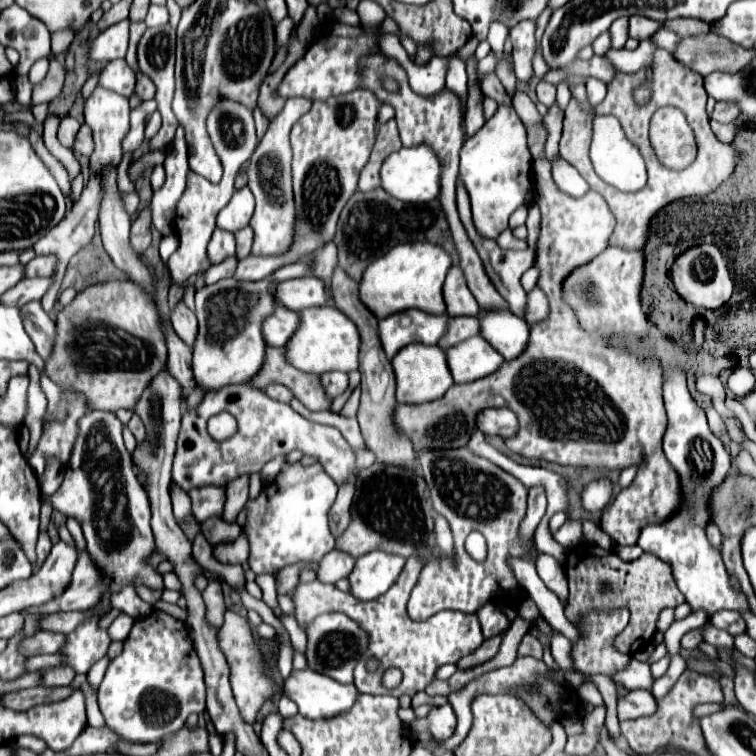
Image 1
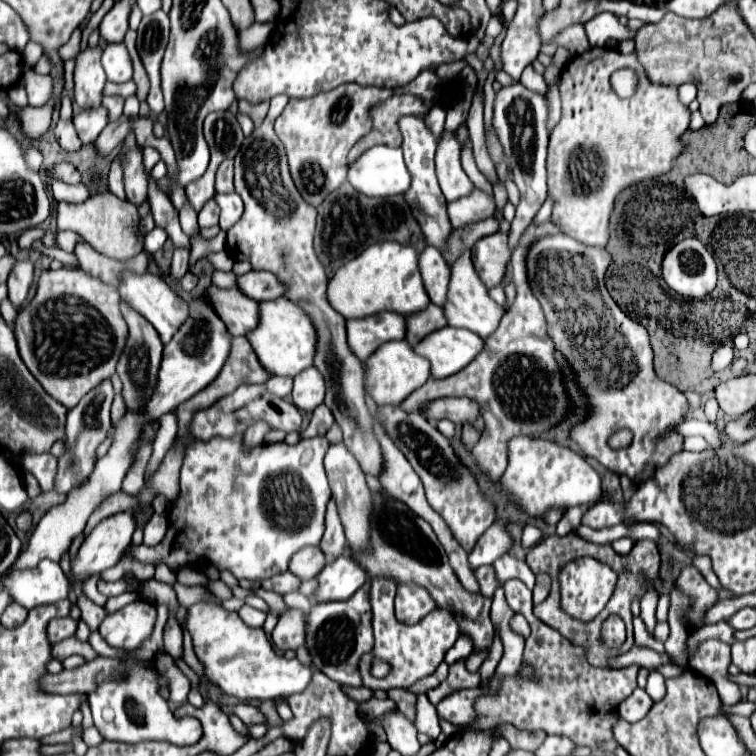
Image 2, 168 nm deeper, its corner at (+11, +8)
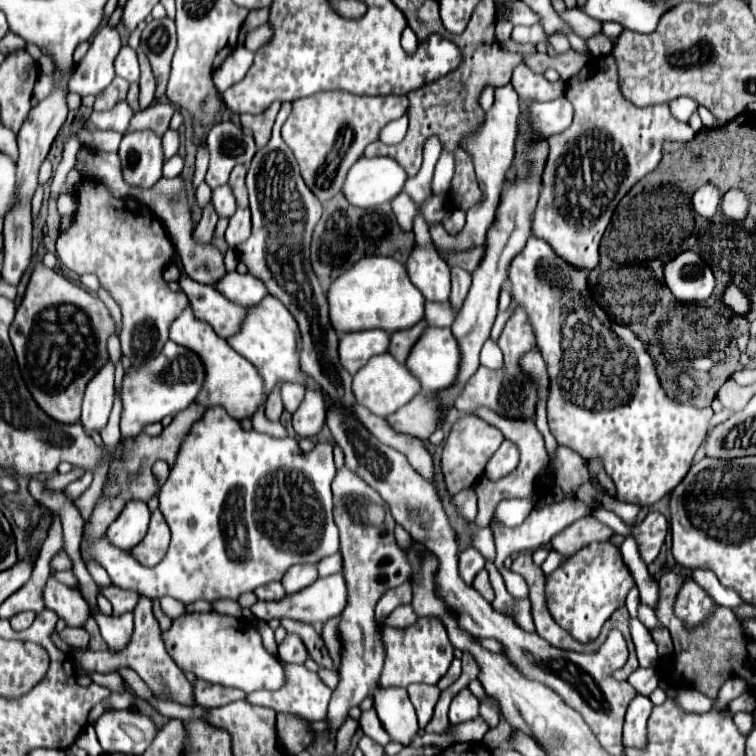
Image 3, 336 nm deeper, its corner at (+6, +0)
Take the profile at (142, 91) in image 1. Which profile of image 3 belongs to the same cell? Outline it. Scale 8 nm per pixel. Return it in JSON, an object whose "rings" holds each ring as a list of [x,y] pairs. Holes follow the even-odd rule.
{"rings":[[[138,49],[138,61],[140,61],[140,69],[142,69],[142,75],[140,75],[140,109],[146,109],[154,101],[156,83],[154,83],[154,75],[152,75],[150,63],[148,63],[146,55],[142,53],[142,49]]]}

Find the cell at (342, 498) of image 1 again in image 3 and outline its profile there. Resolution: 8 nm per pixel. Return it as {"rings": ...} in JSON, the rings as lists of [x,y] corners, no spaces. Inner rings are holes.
{"rings":[[[340,551],[334,553],[334,555],[324,557],[324,559],[318,563],[318,573],[320,573],[320,577],[328,577],[328,575],[334,575],[334,573],[338,573],[338,571],[342,571],[342,555],[340,555]]]}

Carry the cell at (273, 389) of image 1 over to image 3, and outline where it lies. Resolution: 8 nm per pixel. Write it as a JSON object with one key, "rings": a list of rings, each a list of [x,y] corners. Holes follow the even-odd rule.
{"rings":[[[284,383],[280,387],[280,395],[282,395],[282,401],[284,401],[284,409],[294,413],[304,397],[304,387],[302,385],[294,385],[294,383]]]}

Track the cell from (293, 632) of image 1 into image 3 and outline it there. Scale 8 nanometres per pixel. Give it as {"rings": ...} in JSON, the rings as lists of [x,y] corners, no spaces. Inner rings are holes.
{"rings":[[[321,668],[318,675],[330,689],[334,690],[337,687],[339,675],[336,671]]]}

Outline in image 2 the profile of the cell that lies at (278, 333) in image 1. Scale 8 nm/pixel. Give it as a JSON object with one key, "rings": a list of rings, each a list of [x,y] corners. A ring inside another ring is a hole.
{"rings":[[[209,285],[205,293],[213,297],[213,305],[217,305],[217,313],[233,337],[245,335],[257,327],[259,303],[245,297],[239,289],[219,289]]]}

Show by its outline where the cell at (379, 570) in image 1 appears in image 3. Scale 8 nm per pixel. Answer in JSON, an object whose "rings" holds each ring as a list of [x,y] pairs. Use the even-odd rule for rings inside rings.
{"rings":[[[336,573],[336,575],[330,575],[330,577],[322,577],[318,581],[314,581],[314,585],[294,593],[294,595],[286,595],[284,599],[280,601],[258,601],[250,607],[250,611],[262,619],[262,621],[270,621],[270,619],[280,619],[280,617],[290,617],[290,619],[296,619],[296,621],[306,621],[306,623],[324,623],[332,617],[338,617],[338,613],[344,611],[348,603],[348,589],[346,589],[346,581],[342,577],[342,573]]]}

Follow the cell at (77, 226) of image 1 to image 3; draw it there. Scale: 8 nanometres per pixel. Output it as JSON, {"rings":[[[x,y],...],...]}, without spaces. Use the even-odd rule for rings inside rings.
{"rings":[[[170,103],[150,105],[148,109],[134,113],[134,117],[132,117],[126,133],[134,133],[134,131],[154,131],[158,137],[162,137],[168,131],[172,113],[174,113],[174,107]]]}

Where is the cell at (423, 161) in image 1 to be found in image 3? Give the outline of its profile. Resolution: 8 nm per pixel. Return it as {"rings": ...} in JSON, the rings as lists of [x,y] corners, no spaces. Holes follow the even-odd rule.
{"rings":[[[360,157],[348,171],[344,195],[350,205],[372,209],[392,201],[406,183],[406,171],[392,157]]]}

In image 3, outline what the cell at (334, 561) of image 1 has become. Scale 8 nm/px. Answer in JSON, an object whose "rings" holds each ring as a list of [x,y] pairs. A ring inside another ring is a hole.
{"rings":[[[302,563],[302,565],[292,565],[286,575],[282,577],[282,585],[288,595],[298,593],[312,585],[318,579],[318,567],[314,563]]]}

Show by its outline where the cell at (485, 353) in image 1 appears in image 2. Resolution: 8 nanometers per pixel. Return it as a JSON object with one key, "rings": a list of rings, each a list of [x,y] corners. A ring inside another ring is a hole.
{"rings":[[[445,327],[439,333],[429,333],[415,349],[431,363],[431,377],[445,379],[467,367],[481,353],[483,339],[467,329]]]}

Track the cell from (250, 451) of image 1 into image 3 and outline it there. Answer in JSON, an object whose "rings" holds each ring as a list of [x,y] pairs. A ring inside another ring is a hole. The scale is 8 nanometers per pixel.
{"rings":[[[342,467],[334,481],[334,521],[340,529],[340,553],[344,557],[344,577],[348,585],[348,605],[342,611],[340,633],[342,633],[342,673],[340,683],[334,689],[330,707],[328,707],[328,739],[334,739],[338,729],[348,717],[348,709],[360,705],[366,695],[374,689],[374,681],[378,681],[378,673],[384,663],[384,649],[378,641],[378,625],[374,621],[374,605],[378,597],[396,585],[402,585],[410,579],[410,565],[406,565],[406,557],[402,557],[402,549],[394,537],[396,521],[390,515],[388,505],[382,497],[354,471]]]}

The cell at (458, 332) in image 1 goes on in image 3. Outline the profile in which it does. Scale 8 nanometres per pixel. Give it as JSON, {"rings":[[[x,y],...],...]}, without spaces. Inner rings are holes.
{"rings":[[[422,319],[412,329],[404,329],[404,331],[392,333],[392,337],[390,337],[390,353],[394,353],[394,357],[398,357],[398,361],[404,363],[426,327],[428,327],[428,323]]]}

